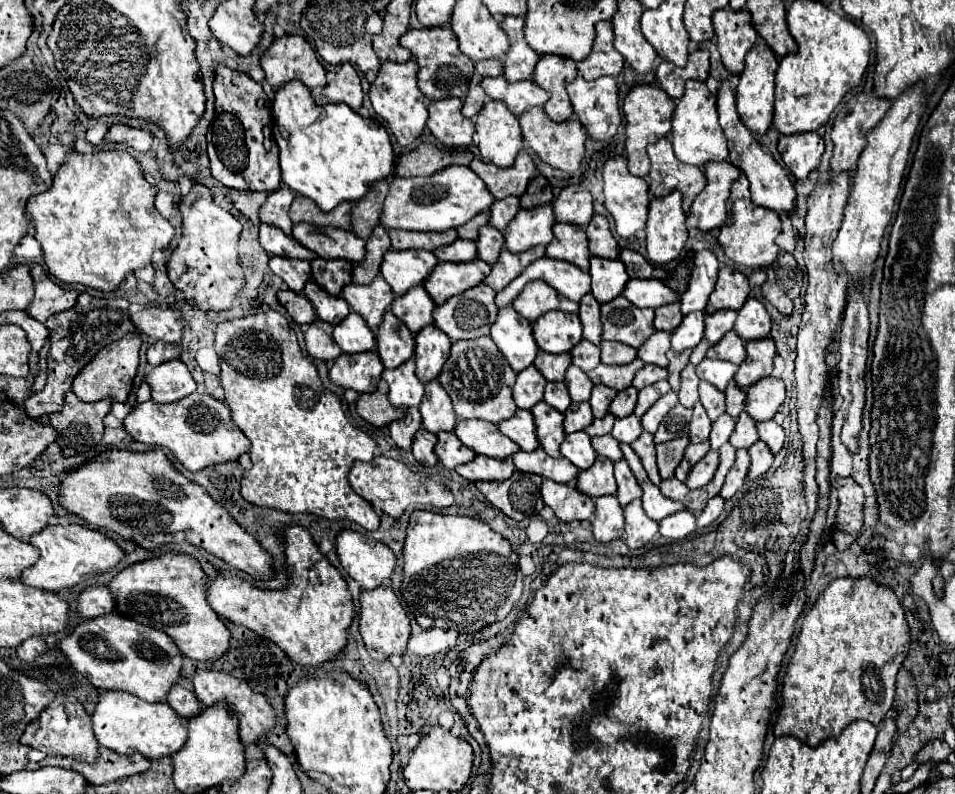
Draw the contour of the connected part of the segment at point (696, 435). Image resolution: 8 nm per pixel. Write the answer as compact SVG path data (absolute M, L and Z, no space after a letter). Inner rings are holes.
M696 403L694 415L692 415L692 421L690 421L690 443L706 441L708 435L710 435L710 427L712 427L712 421L708 419L702 403Z

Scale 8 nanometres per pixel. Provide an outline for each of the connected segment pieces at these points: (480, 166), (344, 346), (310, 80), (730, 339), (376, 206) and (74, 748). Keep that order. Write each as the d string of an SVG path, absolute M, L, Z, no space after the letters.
M520 151L514 159L514 165L510 167L494 167L490 163L482 163L478 157L470 163L470 169L478 173L478 177L486 183L488 191L496 197L508 197L508 195L524 195L528 183L538 175L538 169L532 161L532 157L524 151Z
M354 311L334 327L334 339L344 353L362 353L376 347L374 331Z
M284 35L276 39L262 55L260 65L272 89L280 89L290 81L300 81L310 91L326 87L326 71L302 37Z
M728 331L722 341L718 341L714 347L708 349L708 359L724 359L734 365L740 365L744 359L744 341L736 335L736 331Z
M376 183L368 191L366 199L360 199L352 207L352 231L360 239L368 241L374 227L380 225L380 215L382 215L382 205L386 195L388 195L388 183Z
M58 695L50 703L50 707L46 707L42 715L38 715L38 719L34 719L34 723L30 723L30 727L24 729L20 741L48 755L66 755L78 761L94 761L100 755L98 741L94 739L90 727L90 715L84 711L82 703L70 695Z

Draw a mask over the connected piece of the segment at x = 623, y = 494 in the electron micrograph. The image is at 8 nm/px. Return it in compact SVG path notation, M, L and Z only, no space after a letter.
M622 459L622 461L616 461L614 463L614 477L616 477L616 483L618 483L618 501L622 507L626 507L632 499L638 499L642 495L642 489L638 487L628 463Z

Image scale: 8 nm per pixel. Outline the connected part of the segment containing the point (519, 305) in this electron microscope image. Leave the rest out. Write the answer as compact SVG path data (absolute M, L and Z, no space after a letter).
M530 281L524 291L514 299L512 307L526 317L530 323L534 323L540 315L560 309L566 313L578 313L578 303L562 297L556 289L552 289L548 283L542 281Z

